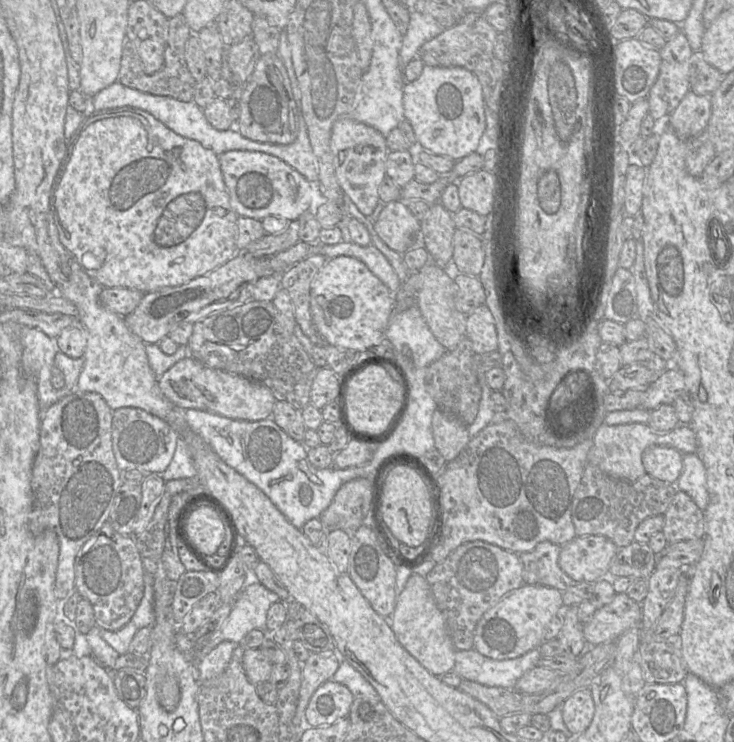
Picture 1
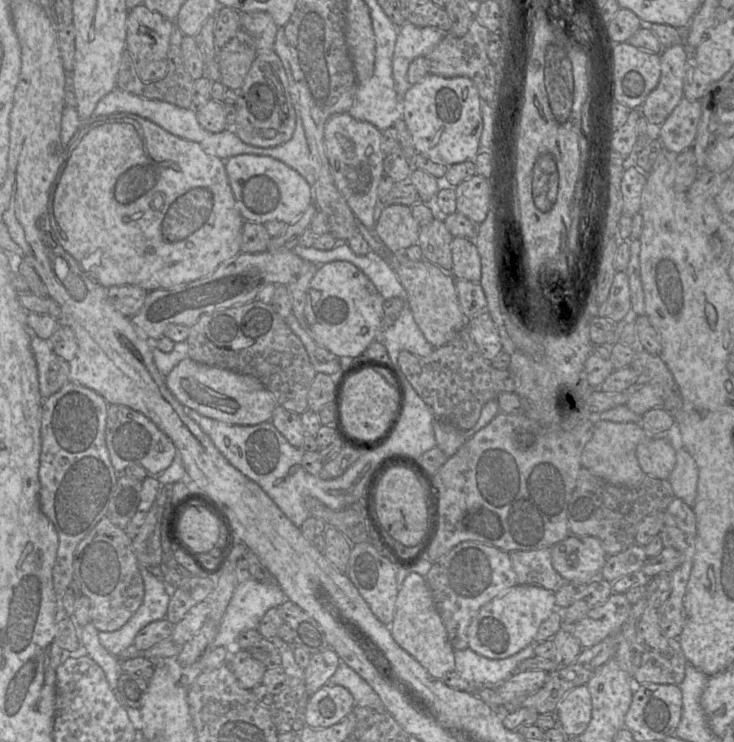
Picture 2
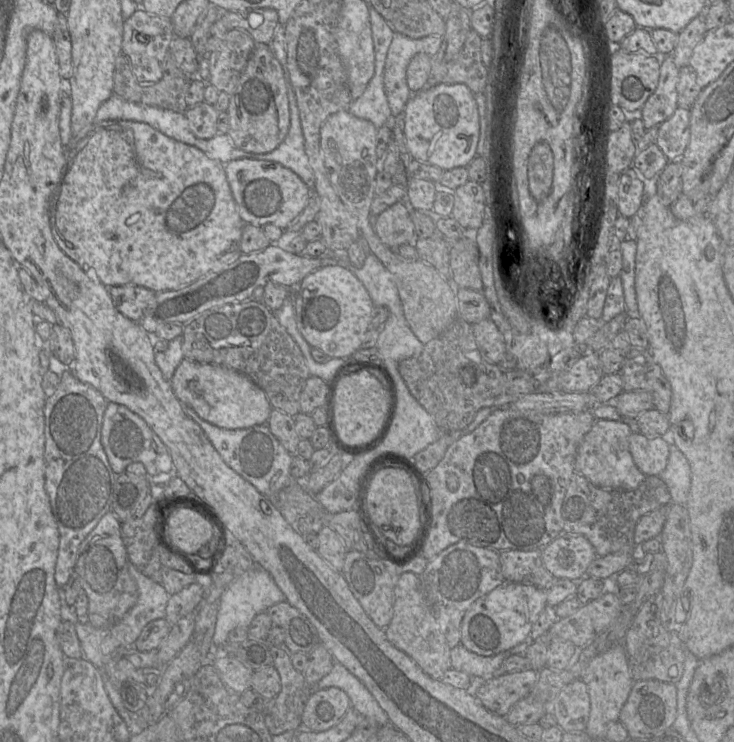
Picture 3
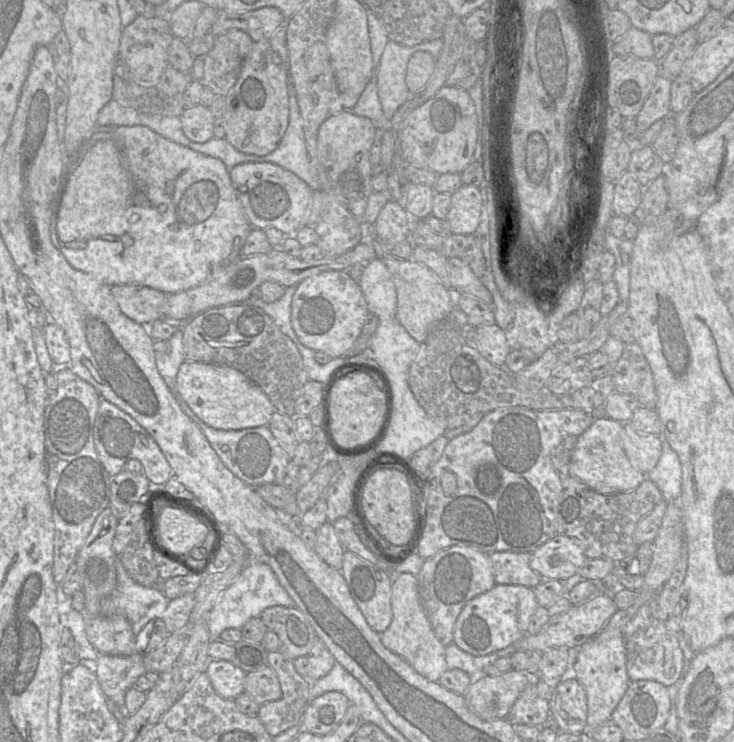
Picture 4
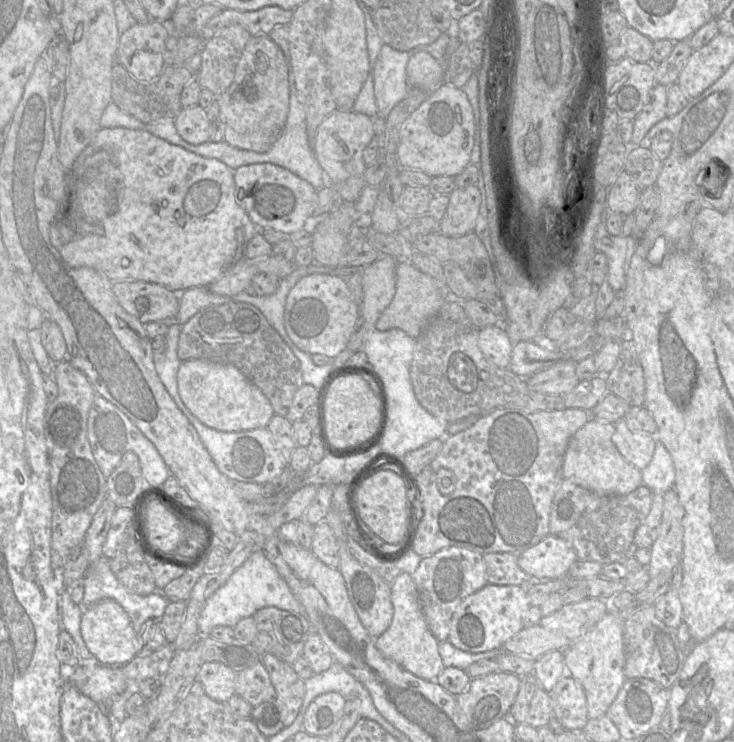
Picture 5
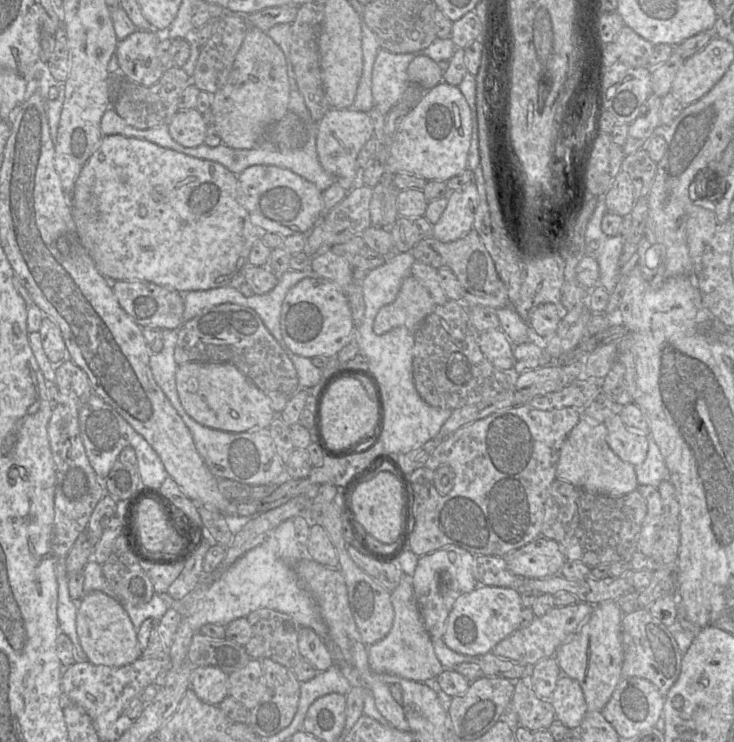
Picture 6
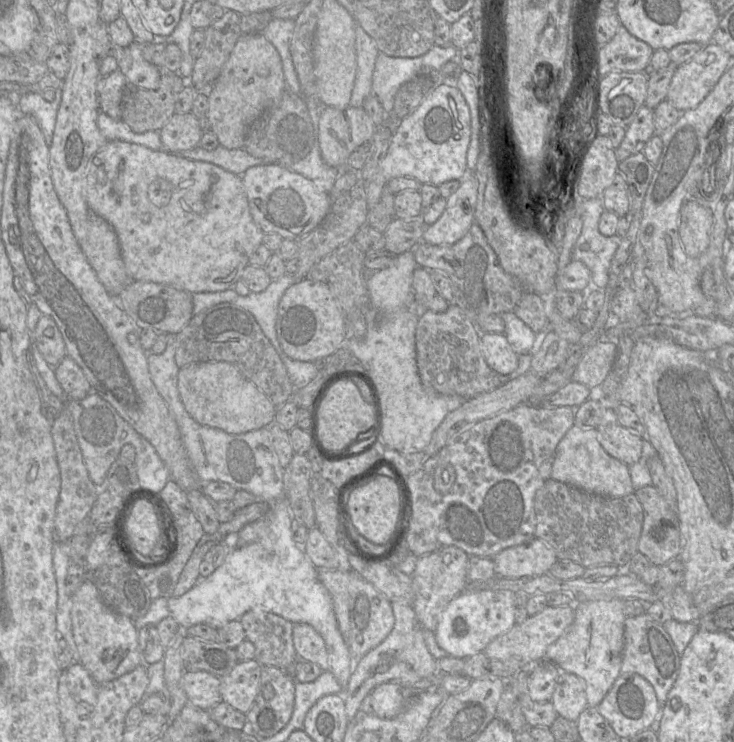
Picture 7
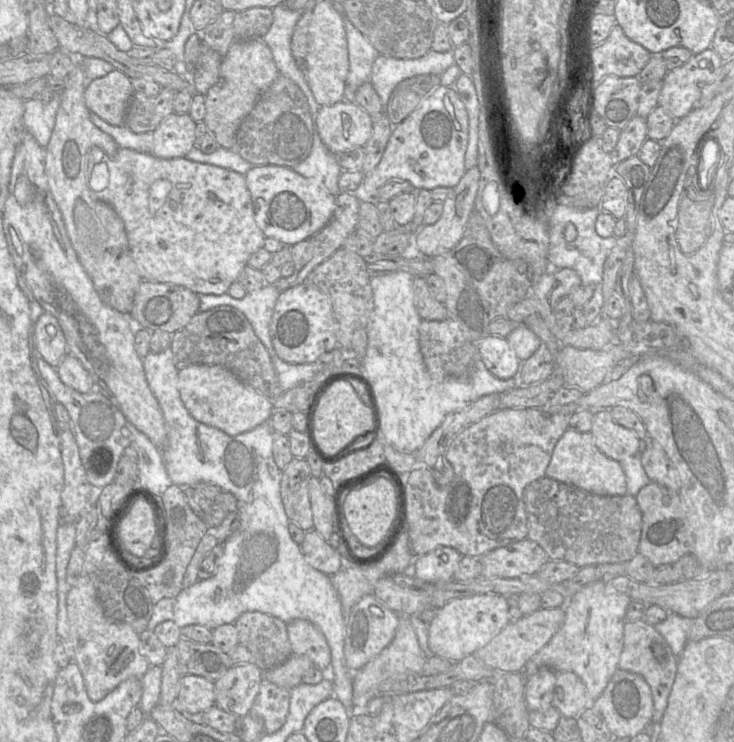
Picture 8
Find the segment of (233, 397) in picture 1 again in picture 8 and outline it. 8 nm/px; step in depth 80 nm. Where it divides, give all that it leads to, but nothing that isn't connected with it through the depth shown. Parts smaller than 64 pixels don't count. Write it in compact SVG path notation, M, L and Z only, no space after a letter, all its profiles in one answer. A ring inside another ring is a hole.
M193 364L179 370L177 388L183 404L195 420L230 436L269 422L274 410L272 400L221 365Z

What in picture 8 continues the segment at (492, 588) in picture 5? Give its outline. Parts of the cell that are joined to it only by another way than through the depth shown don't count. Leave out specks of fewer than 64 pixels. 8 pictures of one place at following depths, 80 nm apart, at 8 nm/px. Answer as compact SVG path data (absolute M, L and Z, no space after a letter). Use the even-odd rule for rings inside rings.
M478 594L455 598L436 610L428 624L428 646L433 655L458 662L488 644L509 624L509 608L505 596Z

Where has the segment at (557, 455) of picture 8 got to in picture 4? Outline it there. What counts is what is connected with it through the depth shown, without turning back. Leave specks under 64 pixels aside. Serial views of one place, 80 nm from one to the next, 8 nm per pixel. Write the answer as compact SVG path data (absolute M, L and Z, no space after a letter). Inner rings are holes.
M596 417L591 426L577 439L573 449L569 474L600 494L615 494L636 489L646 475L631 465L621 442L623 424L609 417Z

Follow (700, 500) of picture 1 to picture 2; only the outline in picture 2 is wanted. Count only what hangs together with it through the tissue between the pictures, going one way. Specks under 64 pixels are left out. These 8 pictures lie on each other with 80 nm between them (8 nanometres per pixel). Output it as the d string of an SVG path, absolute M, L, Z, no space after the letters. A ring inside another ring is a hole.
M685 448L676 450L676 465L668 481L672 486L674 496L682 499L693 508L697 496L699 471L697 464Z

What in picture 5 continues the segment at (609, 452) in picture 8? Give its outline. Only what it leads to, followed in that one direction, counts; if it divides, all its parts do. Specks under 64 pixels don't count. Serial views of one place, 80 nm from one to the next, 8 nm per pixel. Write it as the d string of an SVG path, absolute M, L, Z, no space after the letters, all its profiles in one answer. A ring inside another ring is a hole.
M624 419L614 425L612 441L620 454L637 469L644 469L652 460L656 447L655 436L631 430Z

